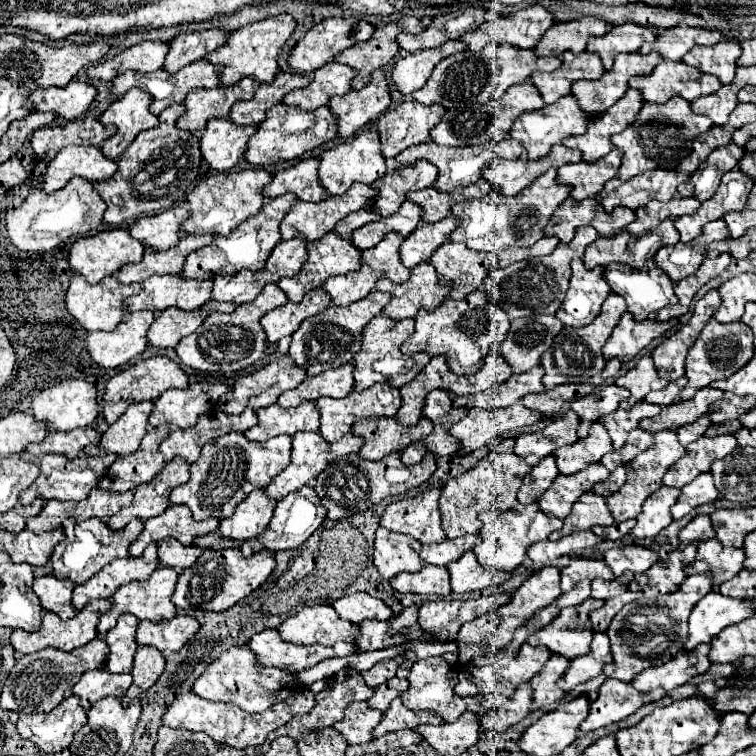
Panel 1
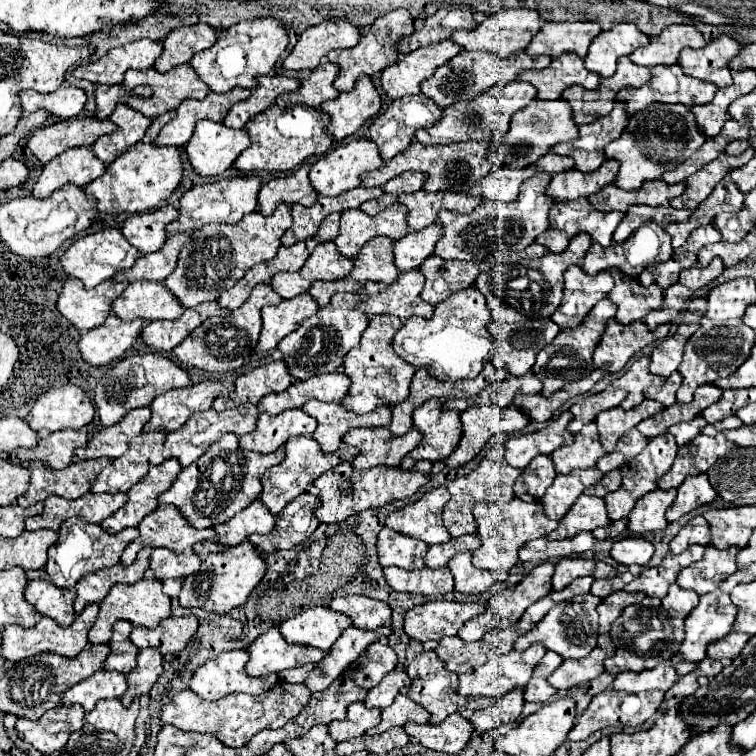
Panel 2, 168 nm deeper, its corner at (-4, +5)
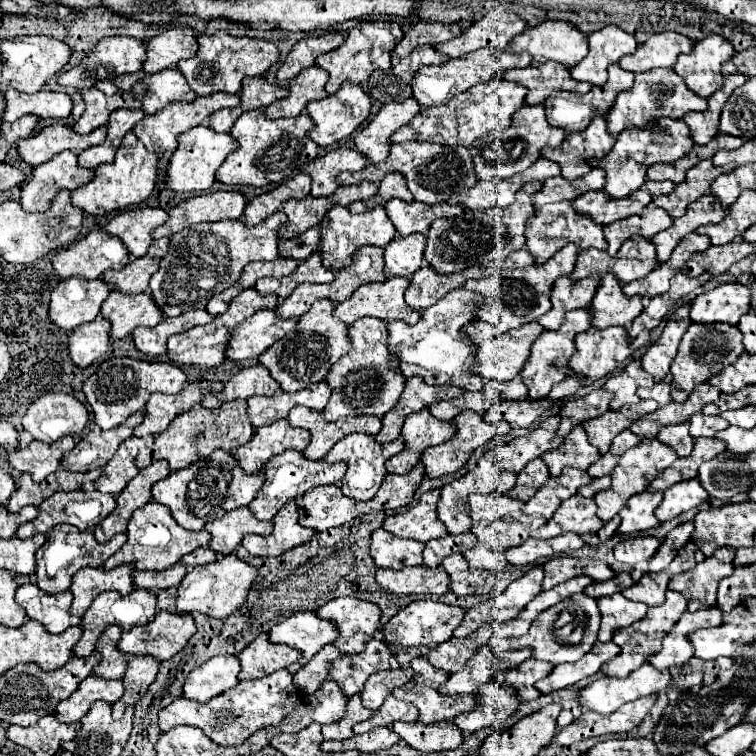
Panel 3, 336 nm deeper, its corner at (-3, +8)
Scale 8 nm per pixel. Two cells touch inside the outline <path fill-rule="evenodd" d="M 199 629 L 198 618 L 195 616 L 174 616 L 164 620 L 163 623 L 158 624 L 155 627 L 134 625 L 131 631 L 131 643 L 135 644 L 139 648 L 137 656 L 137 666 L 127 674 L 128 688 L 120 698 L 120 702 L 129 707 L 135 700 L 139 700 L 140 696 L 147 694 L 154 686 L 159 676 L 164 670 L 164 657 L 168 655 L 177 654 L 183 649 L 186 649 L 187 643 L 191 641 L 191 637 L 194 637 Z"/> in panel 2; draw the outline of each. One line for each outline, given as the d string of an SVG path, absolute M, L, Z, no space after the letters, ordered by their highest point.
M171 615L155 627L134 625L130 638L131 643L139 650L152 647L159 649L164 657L168 657L186 649L197 629L199 622L195 616Z
M142 648L138 652L137 666L127 674L128 688L120 702L129 707L140 696L147 694L164 670L164 656L159 649Z

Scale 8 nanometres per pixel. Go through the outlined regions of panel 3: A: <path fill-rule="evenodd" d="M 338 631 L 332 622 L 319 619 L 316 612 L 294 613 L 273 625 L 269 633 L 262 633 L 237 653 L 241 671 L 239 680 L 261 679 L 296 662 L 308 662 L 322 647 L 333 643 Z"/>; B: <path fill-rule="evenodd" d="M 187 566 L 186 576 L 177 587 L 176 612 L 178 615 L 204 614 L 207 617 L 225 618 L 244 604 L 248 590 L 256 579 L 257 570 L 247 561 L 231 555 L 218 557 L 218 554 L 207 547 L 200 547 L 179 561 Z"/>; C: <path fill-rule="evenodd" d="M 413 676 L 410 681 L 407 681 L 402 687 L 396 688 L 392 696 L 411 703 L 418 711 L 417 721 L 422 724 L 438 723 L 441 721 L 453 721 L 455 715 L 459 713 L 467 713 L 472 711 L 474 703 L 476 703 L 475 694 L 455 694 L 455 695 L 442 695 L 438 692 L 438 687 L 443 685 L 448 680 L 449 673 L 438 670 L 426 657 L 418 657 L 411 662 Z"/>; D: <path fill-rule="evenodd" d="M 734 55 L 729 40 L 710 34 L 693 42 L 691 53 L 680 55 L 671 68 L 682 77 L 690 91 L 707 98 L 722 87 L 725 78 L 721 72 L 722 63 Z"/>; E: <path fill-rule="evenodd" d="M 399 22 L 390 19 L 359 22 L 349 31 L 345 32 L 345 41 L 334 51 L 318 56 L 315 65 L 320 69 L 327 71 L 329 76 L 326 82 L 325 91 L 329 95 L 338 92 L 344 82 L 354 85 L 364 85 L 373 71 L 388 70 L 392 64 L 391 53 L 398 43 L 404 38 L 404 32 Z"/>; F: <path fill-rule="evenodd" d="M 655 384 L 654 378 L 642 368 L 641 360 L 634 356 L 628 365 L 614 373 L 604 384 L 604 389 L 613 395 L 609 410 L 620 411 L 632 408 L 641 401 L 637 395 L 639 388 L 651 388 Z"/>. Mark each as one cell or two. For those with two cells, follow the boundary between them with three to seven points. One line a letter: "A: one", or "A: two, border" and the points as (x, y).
A: two, border (267, 633), (267, 638), (271, 642), (293, 647), (303, 660)
B: two, border (218, 558), (204, 565), (188, 567)
C: one
D: one
E: one
F: one

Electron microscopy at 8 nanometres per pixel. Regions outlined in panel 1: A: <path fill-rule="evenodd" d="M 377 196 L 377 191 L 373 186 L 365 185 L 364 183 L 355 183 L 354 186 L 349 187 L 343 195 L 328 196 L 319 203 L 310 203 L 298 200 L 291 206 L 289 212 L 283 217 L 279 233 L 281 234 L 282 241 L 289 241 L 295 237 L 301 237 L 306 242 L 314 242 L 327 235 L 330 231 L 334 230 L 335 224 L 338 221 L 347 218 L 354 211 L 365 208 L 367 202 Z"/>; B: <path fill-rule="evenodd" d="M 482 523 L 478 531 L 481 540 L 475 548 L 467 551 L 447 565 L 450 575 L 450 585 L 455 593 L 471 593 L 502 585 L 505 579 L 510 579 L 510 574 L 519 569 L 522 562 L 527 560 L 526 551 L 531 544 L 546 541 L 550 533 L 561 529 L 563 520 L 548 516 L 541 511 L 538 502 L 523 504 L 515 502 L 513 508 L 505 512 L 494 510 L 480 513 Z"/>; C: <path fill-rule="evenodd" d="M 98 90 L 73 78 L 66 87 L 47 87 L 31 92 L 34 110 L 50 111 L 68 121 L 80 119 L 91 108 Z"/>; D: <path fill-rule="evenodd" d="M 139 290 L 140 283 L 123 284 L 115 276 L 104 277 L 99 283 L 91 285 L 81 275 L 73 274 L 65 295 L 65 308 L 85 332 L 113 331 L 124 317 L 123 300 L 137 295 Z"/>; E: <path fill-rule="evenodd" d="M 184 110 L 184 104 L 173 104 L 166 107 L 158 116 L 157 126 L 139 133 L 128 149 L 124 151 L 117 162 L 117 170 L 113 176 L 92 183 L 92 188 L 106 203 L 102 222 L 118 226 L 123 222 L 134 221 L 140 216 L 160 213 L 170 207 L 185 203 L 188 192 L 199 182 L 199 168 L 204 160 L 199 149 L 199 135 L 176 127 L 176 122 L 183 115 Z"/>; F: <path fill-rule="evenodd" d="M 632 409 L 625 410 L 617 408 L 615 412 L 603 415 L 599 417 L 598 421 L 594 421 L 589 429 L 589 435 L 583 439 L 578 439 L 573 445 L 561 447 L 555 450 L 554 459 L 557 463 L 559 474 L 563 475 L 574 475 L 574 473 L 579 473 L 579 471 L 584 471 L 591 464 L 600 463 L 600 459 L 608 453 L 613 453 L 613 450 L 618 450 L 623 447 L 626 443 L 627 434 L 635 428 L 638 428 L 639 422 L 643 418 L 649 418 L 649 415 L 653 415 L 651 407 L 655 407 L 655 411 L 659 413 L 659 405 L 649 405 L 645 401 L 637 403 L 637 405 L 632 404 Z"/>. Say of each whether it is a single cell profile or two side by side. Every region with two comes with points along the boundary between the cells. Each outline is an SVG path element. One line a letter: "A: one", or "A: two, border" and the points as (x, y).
A: one
B: two, border (472, 549), (476, 560), (480, 564), (496, 571), (506, 571), (509, 574)
C: one
D: one
E: one
F: two, border (597, 422), (600, 422), (607, 431), (614, 449)

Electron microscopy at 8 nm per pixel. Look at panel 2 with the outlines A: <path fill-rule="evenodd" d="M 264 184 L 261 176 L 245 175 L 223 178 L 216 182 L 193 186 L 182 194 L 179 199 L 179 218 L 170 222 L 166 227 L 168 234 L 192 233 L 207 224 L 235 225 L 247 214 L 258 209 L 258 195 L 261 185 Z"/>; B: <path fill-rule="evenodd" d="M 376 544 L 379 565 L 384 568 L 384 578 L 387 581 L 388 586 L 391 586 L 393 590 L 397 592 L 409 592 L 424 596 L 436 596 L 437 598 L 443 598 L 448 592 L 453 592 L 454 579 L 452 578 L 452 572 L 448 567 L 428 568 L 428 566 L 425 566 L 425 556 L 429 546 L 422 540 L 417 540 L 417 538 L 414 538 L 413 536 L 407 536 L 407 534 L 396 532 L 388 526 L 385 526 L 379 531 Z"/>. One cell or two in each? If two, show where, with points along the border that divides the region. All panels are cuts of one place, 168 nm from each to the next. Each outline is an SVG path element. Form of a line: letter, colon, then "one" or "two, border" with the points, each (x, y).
A: one
B: two, border (425, 566), (413, 570), (395, 566), (387, 566), (384, 569)

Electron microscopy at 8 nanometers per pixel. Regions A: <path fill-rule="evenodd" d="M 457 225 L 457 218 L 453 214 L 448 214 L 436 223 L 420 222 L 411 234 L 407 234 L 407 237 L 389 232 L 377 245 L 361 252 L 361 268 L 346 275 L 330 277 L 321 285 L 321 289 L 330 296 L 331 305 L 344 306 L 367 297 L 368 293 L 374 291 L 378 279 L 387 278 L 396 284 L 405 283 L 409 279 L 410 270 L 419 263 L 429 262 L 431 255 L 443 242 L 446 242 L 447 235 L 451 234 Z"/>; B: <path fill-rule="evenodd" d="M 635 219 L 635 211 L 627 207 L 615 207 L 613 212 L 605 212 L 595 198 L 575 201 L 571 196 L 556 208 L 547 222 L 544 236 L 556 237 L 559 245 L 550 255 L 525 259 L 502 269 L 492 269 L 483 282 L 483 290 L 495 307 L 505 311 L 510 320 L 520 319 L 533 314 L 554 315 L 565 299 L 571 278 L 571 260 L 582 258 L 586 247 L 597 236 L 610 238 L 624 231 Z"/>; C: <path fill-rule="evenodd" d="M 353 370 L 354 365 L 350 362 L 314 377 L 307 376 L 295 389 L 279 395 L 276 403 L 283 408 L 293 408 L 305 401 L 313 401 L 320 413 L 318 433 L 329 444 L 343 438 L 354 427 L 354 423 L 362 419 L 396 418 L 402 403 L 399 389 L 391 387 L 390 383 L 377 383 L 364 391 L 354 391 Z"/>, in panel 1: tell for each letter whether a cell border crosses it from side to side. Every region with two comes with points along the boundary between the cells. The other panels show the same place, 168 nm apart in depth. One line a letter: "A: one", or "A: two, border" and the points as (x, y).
A: two, border (404, 237), (399, 245), (398, 259), (409, 270)
B: two, border (598, 235), (589, 225), (580, 225), (573, 232), (573, 236), (569, 241), (559, 244)
C: two, border (353, 390), (340, 398), (324, 395), (319, 396), (313, 401)

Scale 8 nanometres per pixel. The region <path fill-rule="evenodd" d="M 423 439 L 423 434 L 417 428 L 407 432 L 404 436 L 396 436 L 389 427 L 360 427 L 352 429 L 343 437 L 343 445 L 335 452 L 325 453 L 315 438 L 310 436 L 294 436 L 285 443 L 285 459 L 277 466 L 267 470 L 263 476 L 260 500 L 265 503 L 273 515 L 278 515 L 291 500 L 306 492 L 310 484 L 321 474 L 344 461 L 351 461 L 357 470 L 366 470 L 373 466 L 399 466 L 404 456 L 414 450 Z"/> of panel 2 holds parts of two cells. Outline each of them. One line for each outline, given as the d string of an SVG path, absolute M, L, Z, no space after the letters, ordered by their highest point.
M360 427L349 430L343 437L343 444L358 449L351 464L357 470L366 470L380 465L399 466L422 439L422 432L414 427L404 436L396 436L389 427Z
M294 436L285 443L285 459L277 466L267 470L263 476L260 500L265 503L273 515L278 515L291 500L299 494L306 492L310 484L321 474L328 472L331 468L344 461L352 461L357 456L358 449L355 446L342 445L335 452L325 453L315 438L310 436Z

